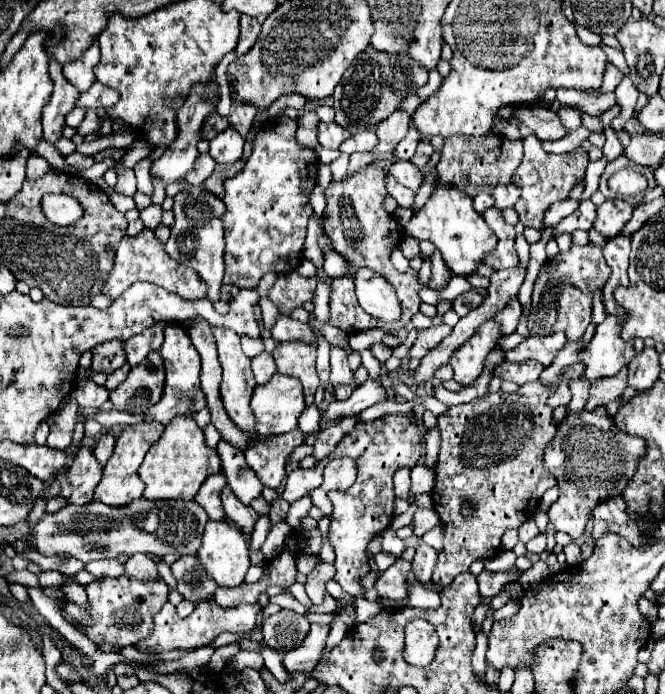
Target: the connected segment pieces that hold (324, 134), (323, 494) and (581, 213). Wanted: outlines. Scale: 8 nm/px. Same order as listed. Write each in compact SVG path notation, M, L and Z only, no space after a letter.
M319 123L319 145L323 149L339 149L349 133L337 123Z
M315 489L315 491L311 491L311 499L313 499L313 505L319 507L319 509L325 513L325 517L331 517L333 507L331 507L331 503L329 503L329 497L327 497L327 491L325 491L325 489Z
M583 201L573 215L565 217L561 223L555 225L553 237L561 235L561 233L573 233L577 229L589 231L593 227L593 221L595 221L595 205L591 201Z

